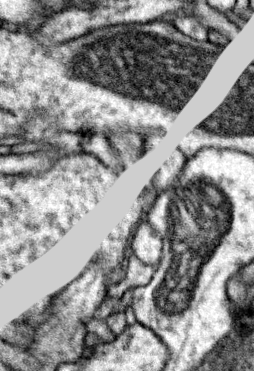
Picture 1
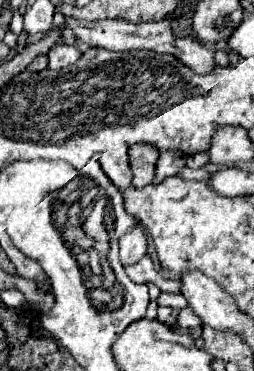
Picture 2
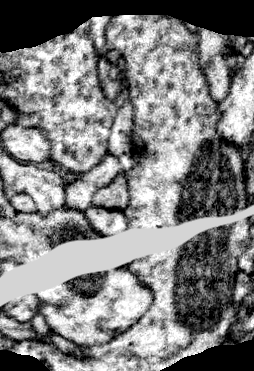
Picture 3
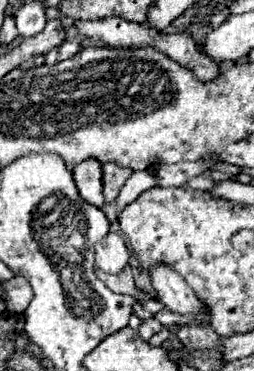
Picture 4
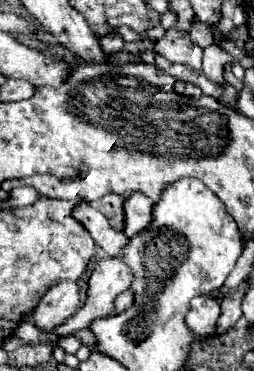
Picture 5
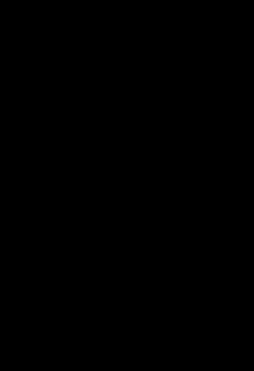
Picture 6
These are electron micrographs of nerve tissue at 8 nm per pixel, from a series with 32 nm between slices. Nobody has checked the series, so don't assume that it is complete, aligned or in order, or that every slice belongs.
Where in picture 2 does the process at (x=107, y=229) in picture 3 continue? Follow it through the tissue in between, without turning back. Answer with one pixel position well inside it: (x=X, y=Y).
(x=115, y=161)

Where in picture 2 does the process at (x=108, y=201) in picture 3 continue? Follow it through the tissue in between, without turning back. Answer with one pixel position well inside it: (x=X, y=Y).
(x=143, y=161)

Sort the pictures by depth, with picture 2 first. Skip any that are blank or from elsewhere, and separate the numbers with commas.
2, 1, 4, 5, 3

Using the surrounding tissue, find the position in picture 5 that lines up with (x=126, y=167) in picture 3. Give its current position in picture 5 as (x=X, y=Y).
(x=85, y=199)

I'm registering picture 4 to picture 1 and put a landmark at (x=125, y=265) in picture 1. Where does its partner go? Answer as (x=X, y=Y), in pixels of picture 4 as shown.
(x=134, y=274)

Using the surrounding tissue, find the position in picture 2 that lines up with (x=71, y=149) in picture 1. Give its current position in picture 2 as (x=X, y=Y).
(x=193, y=172)

